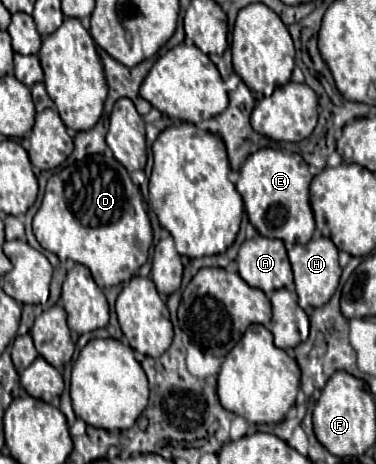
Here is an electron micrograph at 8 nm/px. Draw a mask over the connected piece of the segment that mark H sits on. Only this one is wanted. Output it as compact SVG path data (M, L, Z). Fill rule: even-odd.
M318 237L306 245L296 244L288 251L288 258L294 271L294 283L296 293L300 297L300 307L306 309L326 305L334 295L342 274L342 269L338 265L338 249L334 247L334 243L330 243L330 239L326 237Z

